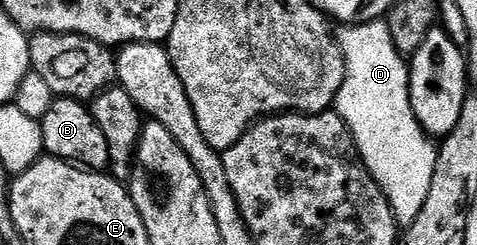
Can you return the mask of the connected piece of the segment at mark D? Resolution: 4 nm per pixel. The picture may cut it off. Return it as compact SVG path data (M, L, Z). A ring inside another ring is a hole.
M382 19L369 21L363 25L342 25L336 36L338 46L344 55L346 74L333 108L350 129L362 164L384 191L396 223L400 227L411 225L416 215L420 215L424 199L428 199L428 187L432 187L432 171L436 171L438 150L435 142L426 136L412 111L407 58L400 56L396 51L396 43L392 43L392 31Z

